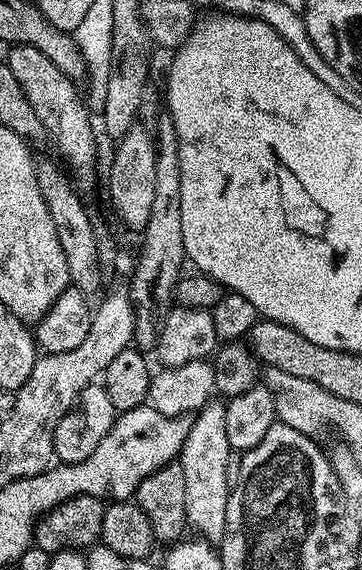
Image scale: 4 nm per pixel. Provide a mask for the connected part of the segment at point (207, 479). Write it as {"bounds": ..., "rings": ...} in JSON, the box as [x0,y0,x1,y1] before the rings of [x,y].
{"bounds":[178,400,234,544],"rings":[[[210,400],[196,411],[178,459],[182,464],[182,472],[186,472],[188,526],[196,529],[200,533],[197,535],[209,544],[218,544],[224,538],[226,504],[230,489],[228,457],[233,457],[234,454],[230,440],[226,440],[226,405],[223,401],[216,401]]]}

